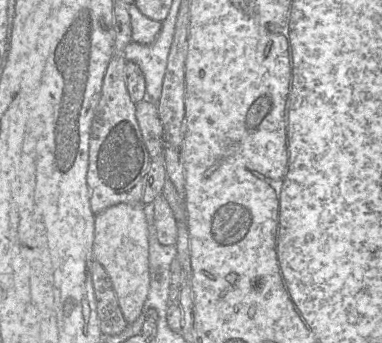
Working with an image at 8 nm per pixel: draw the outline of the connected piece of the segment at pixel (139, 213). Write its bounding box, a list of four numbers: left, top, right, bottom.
[93,203,149,324]

